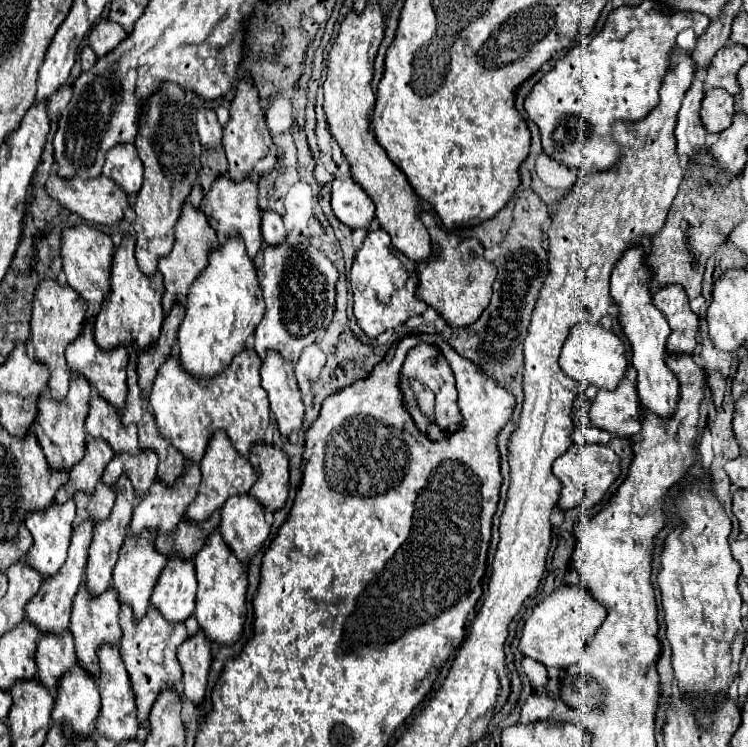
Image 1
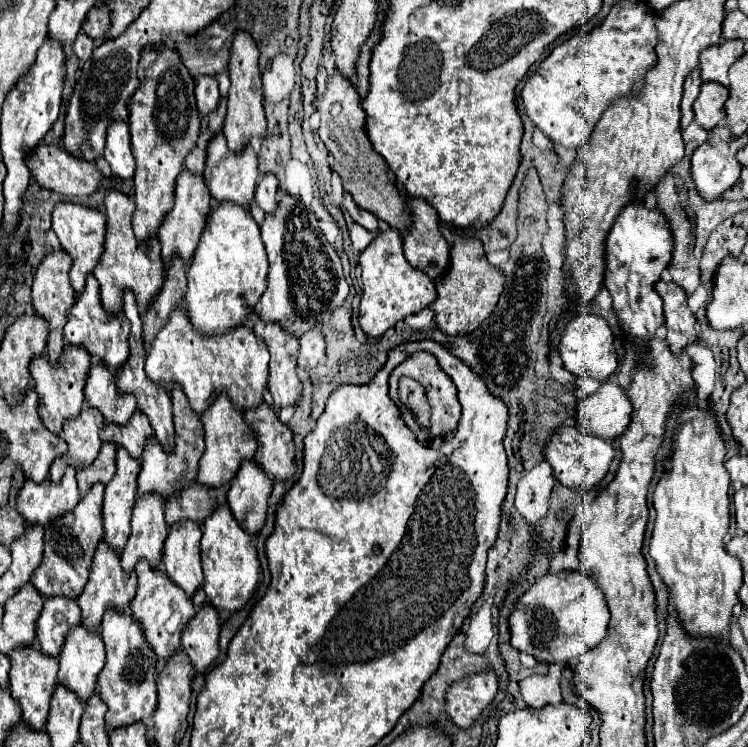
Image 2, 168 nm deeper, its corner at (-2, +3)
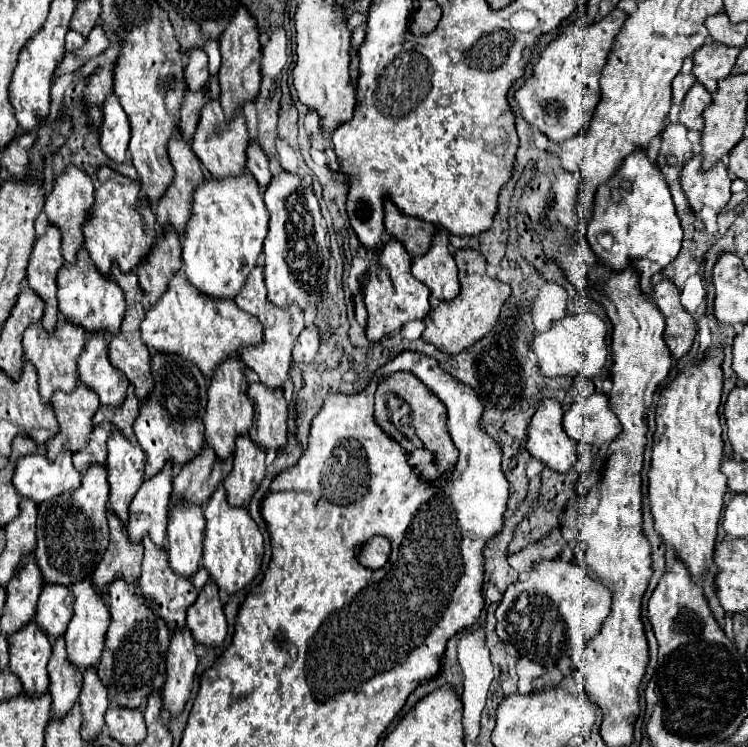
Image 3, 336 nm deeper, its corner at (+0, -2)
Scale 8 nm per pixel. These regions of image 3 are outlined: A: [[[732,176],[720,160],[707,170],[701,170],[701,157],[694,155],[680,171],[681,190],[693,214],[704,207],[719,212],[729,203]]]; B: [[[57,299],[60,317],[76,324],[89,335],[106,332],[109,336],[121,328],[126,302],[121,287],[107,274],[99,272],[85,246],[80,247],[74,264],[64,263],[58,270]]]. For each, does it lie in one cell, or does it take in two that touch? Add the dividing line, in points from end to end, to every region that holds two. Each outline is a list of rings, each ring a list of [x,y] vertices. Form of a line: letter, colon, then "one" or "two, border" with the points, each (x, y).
A: one
B: one

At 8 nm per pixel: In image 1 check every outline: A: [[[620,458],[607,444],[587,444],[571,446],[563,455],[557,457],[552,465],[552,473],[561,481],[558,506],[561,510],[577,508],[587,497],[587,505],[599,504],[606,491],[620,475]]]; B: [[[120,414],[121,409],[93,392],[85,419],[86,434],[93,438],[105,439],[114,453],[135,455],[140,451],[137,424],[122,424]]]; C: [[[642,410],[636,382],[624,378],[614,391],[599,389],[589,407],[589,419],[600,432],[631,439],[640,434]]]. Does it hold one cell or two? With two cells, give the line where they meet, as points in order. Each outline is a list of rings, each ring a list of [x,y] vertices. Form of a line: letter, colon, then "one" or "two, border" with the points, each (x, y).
A: one
B: one
C: one

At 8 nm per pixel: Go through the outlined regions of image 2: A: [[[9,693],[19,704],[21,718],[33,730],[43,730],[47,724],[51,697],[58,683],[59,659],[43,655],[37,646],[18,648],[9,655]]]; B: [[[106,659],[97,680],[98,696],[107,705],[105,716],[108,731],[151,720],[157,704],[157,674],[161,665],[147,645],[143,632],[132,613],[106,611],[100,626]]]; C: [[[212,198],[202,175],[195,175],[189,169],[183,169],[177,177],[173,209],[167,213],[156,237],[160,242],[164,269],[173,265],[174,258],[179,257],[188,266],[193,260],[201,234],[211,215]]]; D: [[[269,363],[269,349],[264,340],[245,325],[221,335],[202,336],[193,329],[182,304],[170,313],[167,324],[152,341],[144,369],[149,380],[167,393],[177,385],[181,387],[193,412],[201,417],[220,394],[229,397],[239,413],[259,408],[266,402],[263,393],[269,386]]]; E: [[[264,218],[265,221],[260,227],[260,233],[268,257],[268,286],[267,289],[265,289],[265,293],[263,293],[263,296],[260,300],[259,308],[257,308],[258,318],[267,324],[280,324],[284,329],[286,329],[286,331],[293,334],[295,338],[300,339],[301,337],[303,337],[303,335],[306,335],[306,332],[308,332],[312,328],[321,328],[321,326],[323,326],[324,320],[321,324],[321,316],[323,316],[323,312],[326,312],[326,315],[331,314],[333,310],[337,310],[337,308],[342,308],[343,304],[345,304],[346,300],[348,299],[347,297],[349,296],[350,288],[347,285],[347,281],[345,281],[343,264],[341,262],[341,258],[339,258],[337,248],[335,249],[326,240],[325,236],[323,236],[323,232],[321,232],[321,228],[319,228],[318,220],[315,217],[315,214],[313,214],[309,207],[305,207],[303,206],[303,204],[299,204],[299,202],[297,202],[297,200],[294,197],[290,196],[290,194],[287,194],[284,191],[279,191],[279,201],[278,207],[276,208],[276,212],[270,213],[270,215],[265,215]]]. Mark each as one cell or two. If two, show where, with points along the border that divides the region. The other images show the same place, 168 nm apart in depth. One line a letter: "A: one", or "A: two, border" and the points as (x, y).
A: one
B: one
C: one
D: one
E: one

